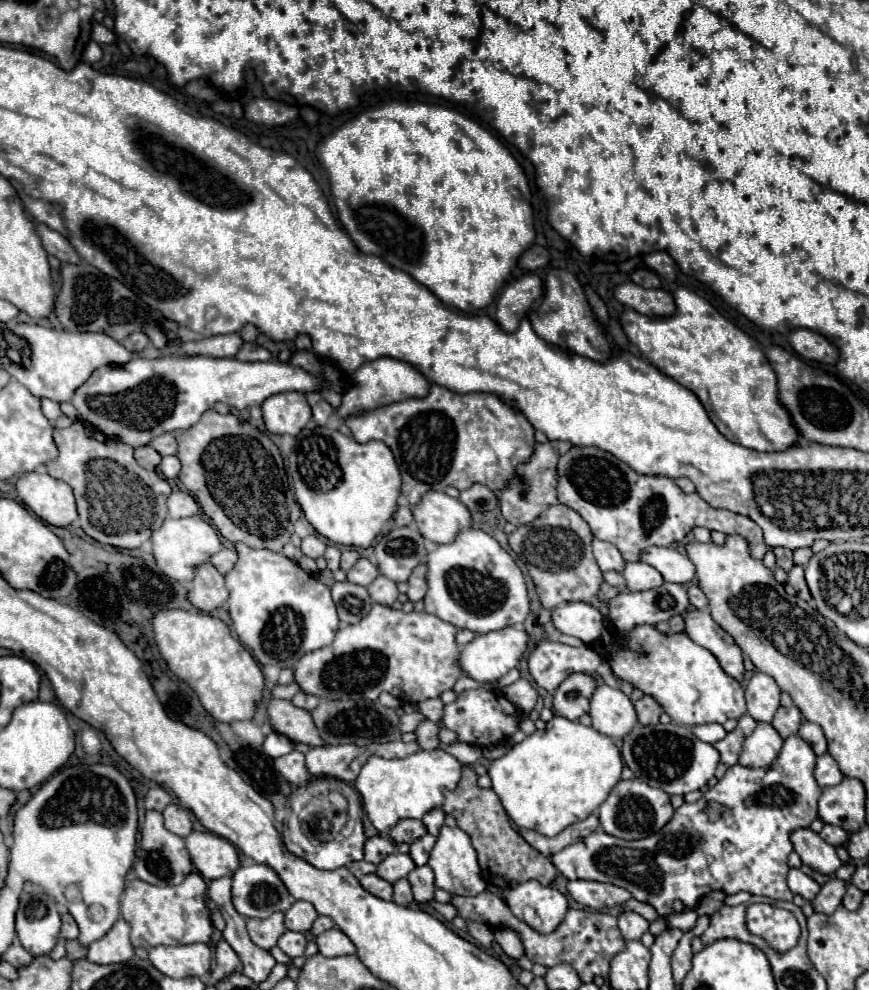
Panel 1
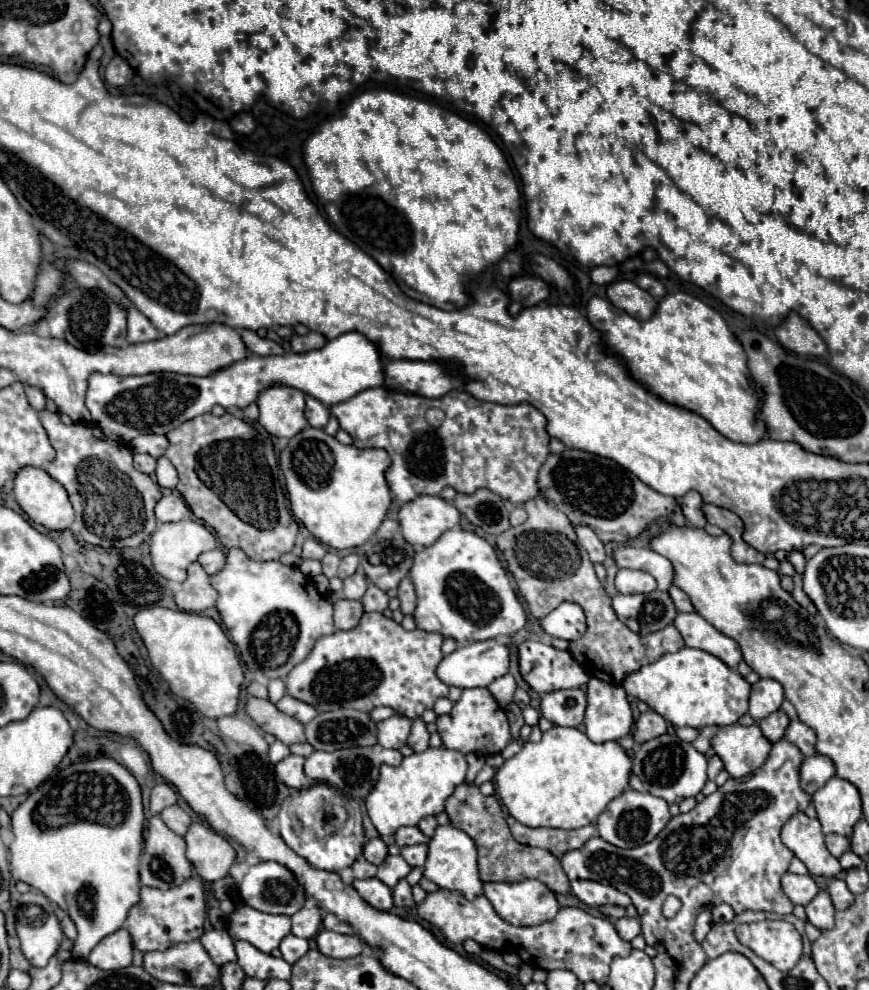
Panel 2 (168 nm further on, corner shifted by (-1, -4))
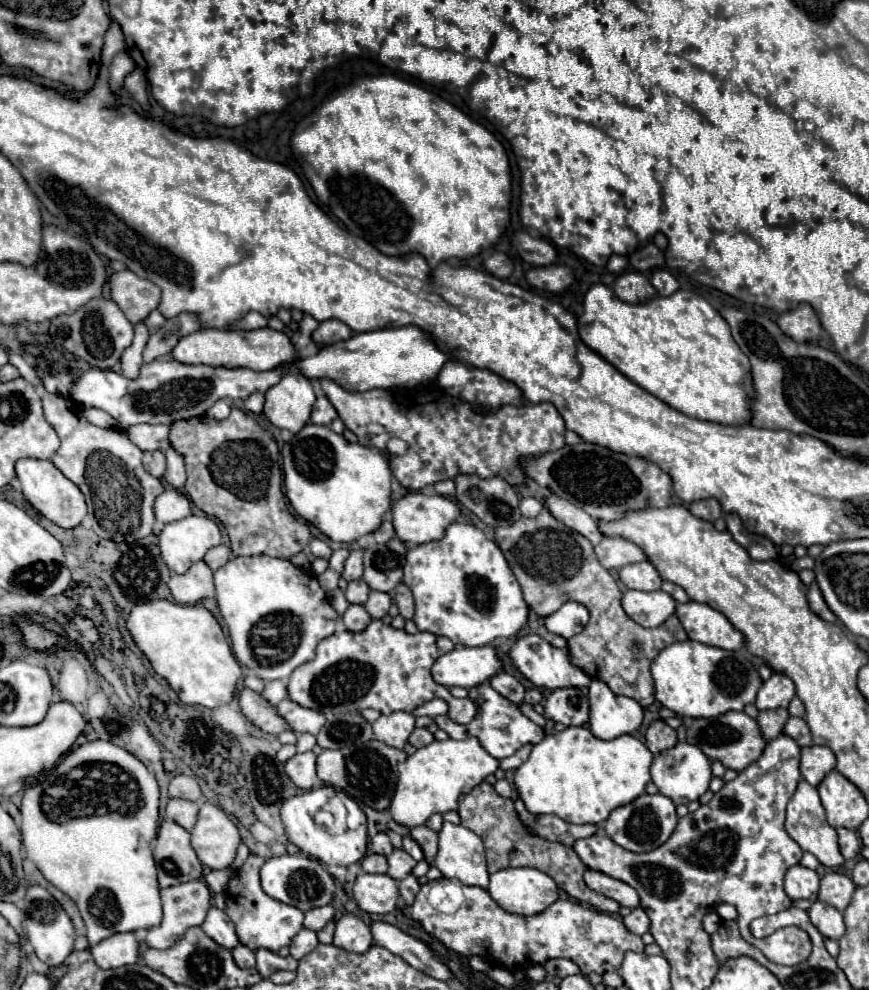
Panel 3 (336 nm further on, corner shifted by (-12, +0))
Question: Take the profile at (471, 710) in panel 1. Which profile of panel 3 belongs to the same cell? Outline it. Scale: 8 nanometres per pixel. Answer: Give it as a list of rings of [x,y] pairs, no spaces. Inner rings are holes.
[[[482,683],[474,689],[470,689],[470,699],[476,703],[476,717],[468,725],[458,725],[456,721],[448,717],[436,717],[436,725],[444,729],[452,739],[466,739],[466,737],[476,737],[480,745],[496,759],[504,759],[514,755],[522,745],[526,743],[540,743],[544,739],[544,731],[532,723],[512,701],[502,697],[498,691],[492,689],[490,683]]]

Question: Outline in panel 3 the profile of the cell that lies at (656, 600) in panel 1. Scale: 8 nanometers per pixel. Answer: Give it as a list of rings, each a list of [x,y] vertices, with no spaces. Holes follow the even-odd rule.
[[[626,591],[622,597],[626,615],[642,627],[660,627],[676,611],[676,601],[664,591]]]

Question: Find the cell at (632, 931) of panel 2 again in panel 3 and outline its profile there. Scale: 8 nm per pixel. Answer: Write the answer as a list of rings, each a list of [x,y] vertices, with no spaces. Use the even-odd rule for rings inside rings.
[[[636,907],[630,915],[624,917],[624,925],[628,927],[628,931],[632,931],[636,935],[644,935],[650,929],[650,919],[642,907]]]

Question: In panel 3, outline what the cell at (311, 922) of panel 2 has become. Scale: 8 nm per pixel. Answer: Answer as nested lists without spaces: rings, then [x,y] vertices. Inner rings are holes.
[[[324,905],[324,907],[316,907],[312,911],[306,913],[304,917],[304,927],[310,931],[320,931],[328,921],[332,921],[334,917],[334,907],[332,905]]]

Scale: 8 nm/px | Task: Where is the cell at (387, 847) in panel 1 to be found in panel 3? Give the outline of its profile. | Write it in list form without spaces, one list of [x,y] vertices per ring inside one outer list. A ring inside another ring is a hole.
[[[378,833],[376,837],[372,837],[370,843],[372,843],[372,853],[388,857],[394,851],[394,847],[392,847],[392,843],[390,843],[390,839],[388,839],[386,833]]]

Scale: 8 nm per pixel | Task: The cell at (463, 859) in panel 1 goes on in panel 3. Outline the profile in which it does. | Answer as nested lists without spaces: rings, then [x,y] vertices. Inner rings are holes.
[[[444,823],[438,837],[440,843],[434,865],[442,871],[442,875],[448,879],[458,879],[464,885],[478,885],[486,889],[488,871],[482,839],[464,825],[454,823]]]

